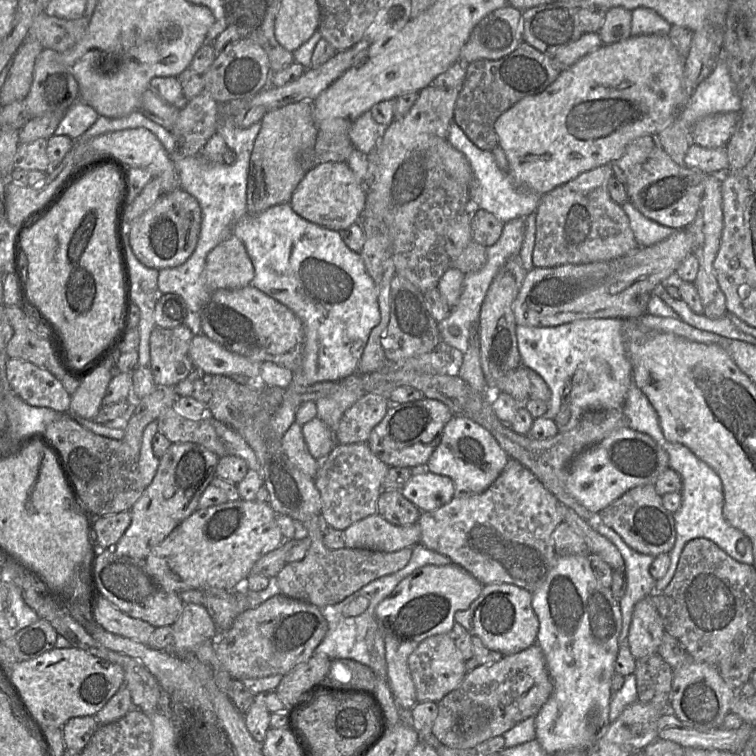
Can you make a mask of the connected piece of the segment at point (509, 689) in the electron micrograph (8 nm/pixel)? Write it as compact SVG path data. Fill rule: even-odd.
M535 643L529 648L504 656L499 662L477 667L467 673L462 683L438 702L438 714L432 734L443 744L454 749L467 749L486 740L503 735L521 721L535 717L553 692L541 647Z

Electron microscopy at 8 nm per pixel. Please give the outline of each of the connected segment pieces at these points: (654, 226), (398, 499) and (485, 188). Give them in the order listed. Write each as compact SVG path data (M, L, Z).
M629 202L620 206L629 218L630 227L638 247L656 244L665 240L676 231L673 228L648 219Z
M383 490L377 501L377 513L393 525L404 526L416 523L422 512L403 496L401 490Z
M453 120L449 126L447 138L454 148L465 155L471 166L473 179L468 186L468 192L473 208L487 210L503 223L515 218L527 217L536 212L541 195L532 191L518 189L514 185L509 172L505 172L497 166L492 151L478 148Z

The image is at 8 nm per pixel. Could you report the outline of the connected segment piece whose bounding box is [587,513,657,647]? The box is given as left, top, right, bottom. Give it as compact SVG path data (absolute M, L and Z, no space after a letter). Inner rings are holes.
M597 513L587 520L599 534L611 541L620 552L625 564L626 592L619 600L622 615L622 628L619 635L619 647L627 642L632 614L635 605L654 593L655 580L650 574L650 565L655 557L641 554L629 547L610 527L606 526Z

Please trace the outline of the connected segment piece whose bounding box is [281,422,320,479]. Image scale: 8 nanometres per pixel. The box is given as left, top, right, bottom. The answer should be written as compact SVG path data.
M296 422L292 423L281 438L281 447L298 470L315 479L320 461L309 453L303 437L302 426Z

